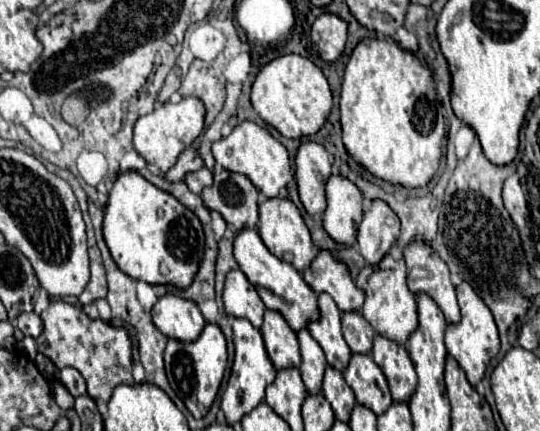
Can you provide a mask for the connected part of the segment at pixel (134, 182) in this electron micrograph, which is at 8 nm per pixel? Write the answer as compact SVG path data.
M133 170L119 172L111 186L105 204L103 238L117 266L133 280L175 284L179 288L189 286L193 280L205 244L199 218L169 192L153 186Z

